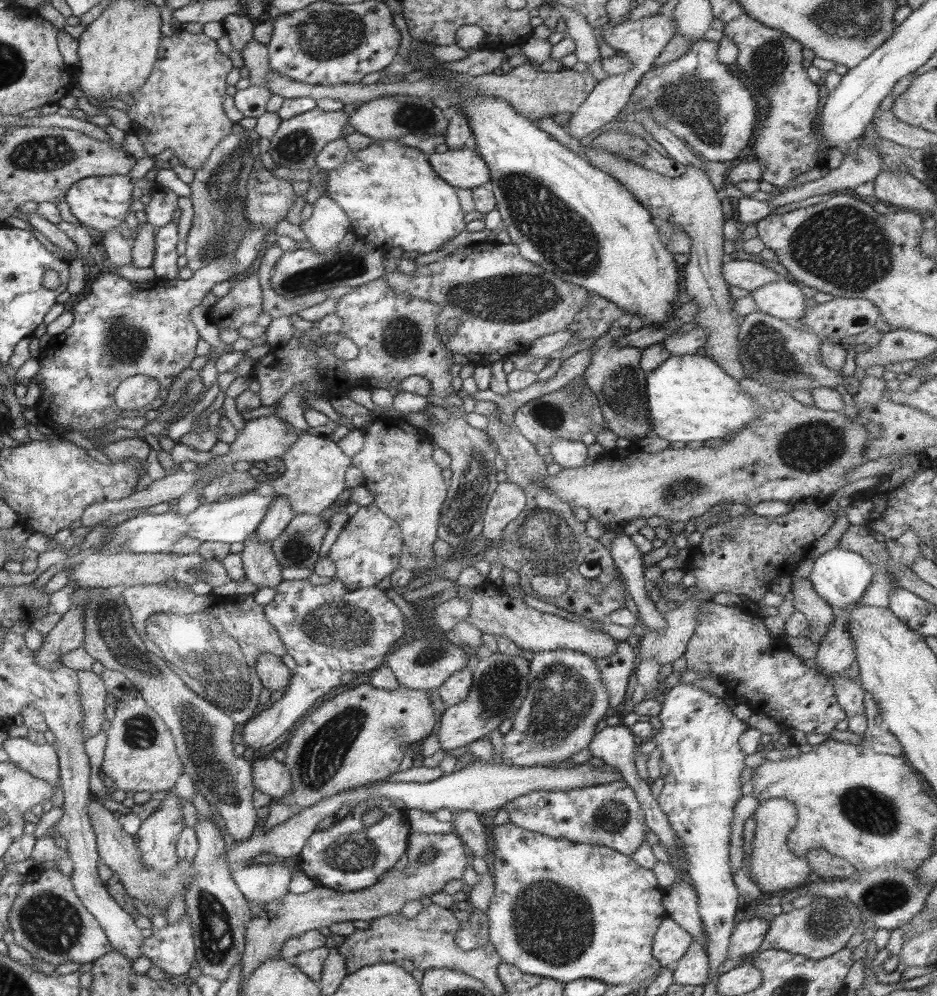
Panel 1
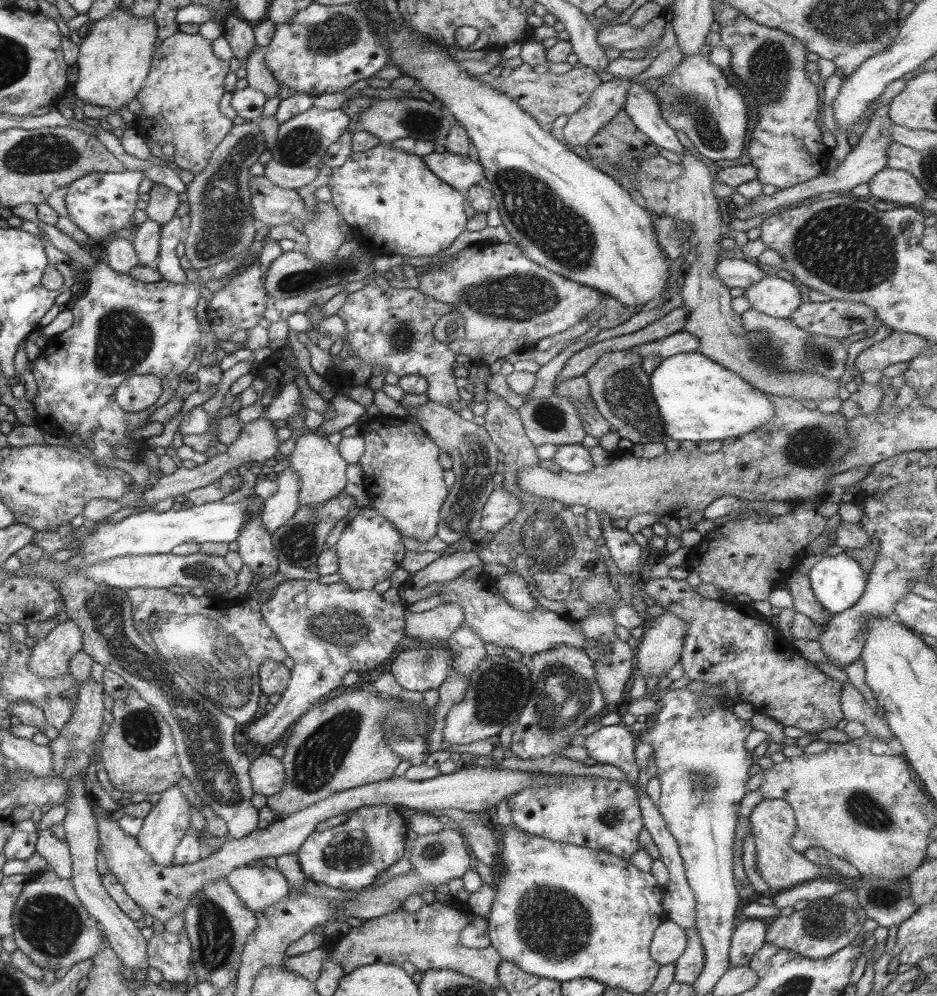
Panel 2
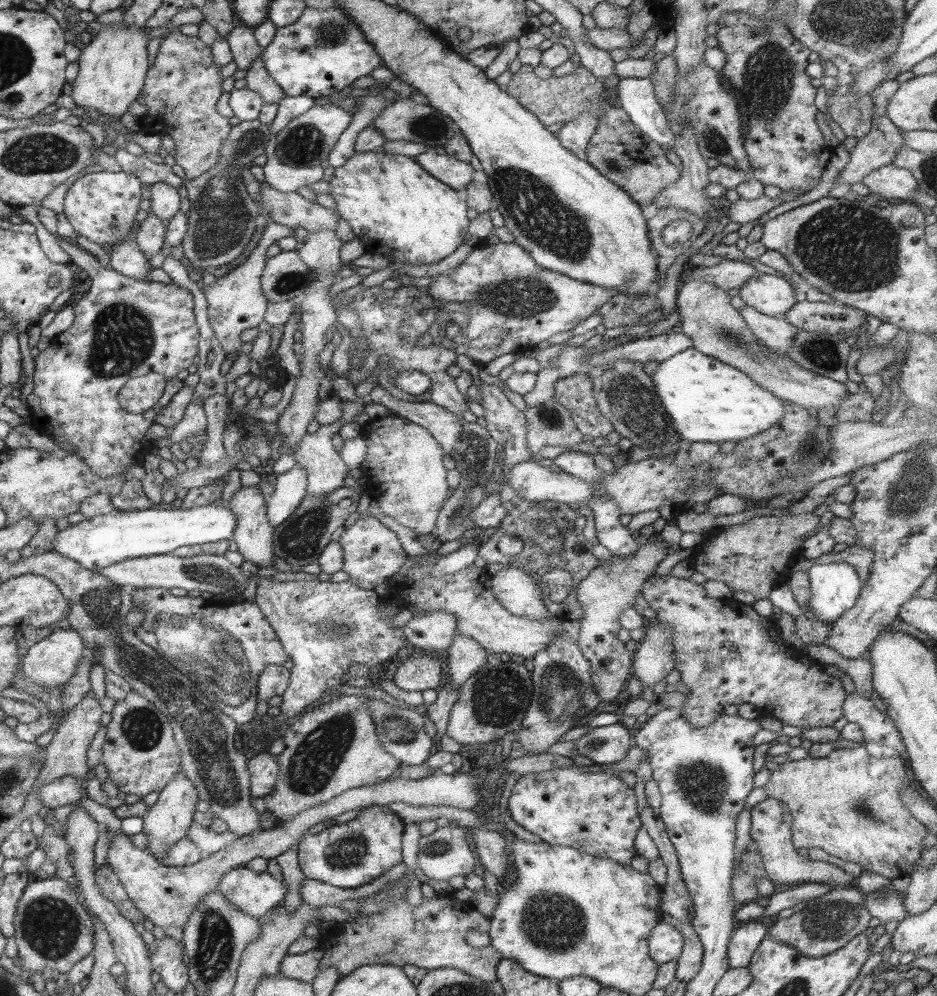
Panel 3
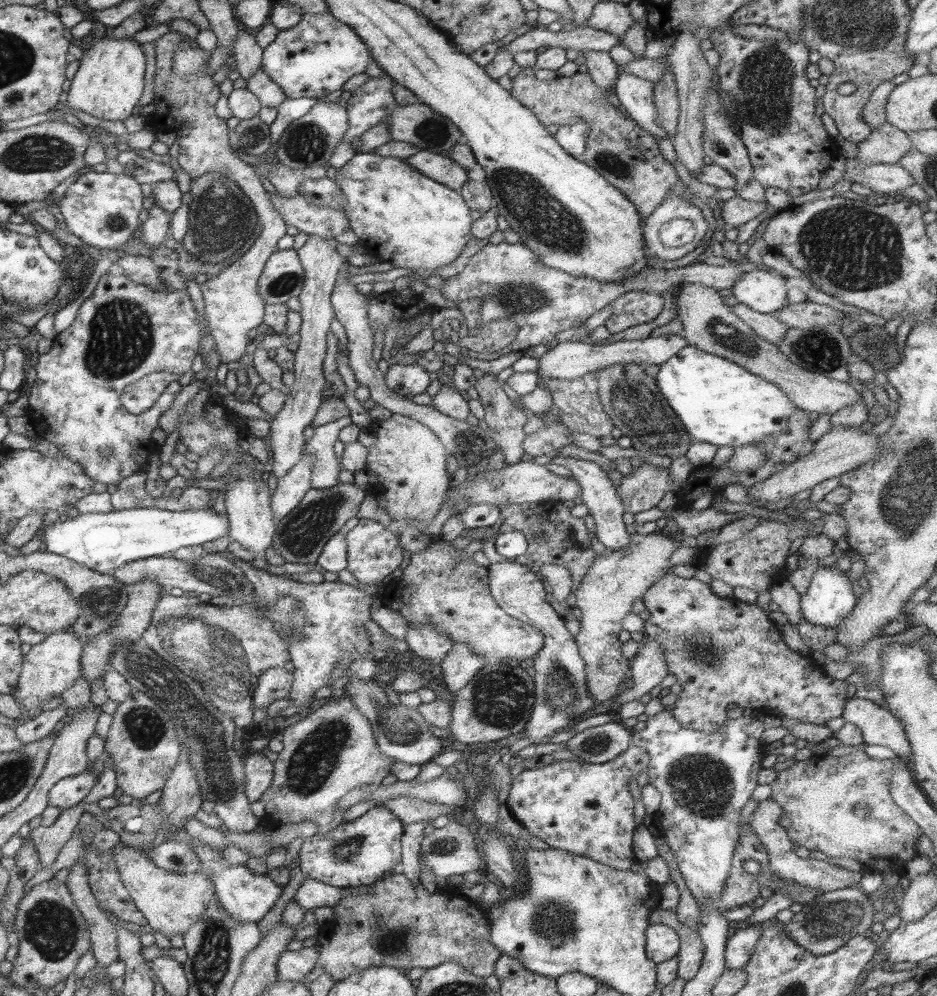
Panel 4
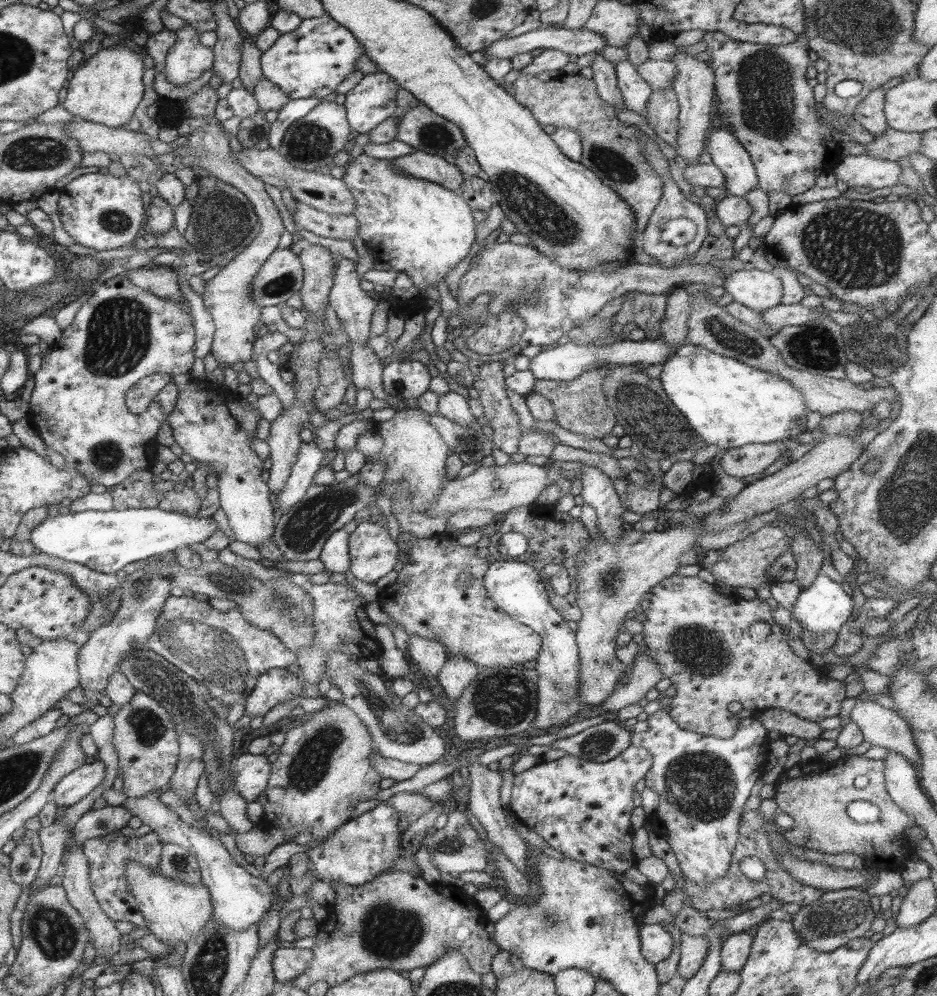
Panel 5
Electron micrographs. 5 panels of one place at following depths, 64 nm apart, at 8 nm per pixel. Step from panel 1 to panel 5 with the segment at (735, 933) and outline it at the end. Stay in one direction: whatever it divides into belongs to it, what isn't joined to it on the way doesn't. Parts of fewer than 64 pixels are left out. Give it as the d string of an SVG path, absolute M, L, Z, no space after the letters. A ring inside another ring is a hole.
M753 930L749 932L739 932L723 938L721 946L721 968L729 972L739 972L751 954L751 944L753 944Z

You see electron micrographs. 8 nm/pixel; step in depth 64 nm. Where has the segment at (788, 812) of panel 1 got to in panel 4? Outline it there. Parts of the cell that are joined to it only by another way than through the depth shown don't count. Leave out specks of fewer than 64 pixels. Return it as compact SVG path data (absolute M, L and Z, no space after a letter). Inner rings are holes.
M767 798L767 800L761 800L757 802L757 808L753 810L753 814L749 816L749 828L753 828L755 836L759 838L757 842L763 846L765 850L765 856L767 856L767 866L769 866L769 872L781 880L781 882L793 882L797 886L803 886L807 890L815 890L815 892L833 892L833 890L849 890L849 888L855 888L857 882L861 880L861 872L851 872L851 870L845 870L845 868L839 868L839 866L831 866L831 864L825 864L825 862L819 862L819 860L803 860L799 856L795 856L795 846L789 842L789 836L787 836L787 828L779 826L779 818L781 818L783 808L773 800L773 798Z

